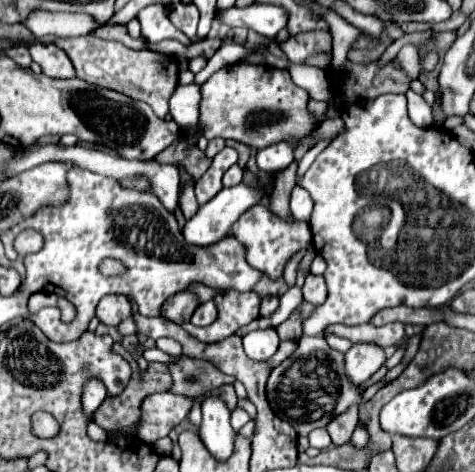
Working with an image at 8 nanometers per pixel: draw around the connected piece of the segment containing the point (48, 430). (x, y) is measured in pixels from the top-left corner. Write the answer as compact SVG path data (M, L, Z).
M36 413L32 417L32 427L38 437L54 437L58 433L58 423L48 413Z

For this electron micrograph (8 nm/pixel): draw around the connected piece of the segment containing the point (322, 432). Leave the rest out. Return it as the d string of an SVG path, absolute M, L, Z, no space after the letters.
M320 427L320 429L314 429L310 435L308 435L308 439L310 439L310 445L312 447L316 447L316 449L328 449L330 445L332 445L332 439L328 437L328 431L326 431L326 427Z

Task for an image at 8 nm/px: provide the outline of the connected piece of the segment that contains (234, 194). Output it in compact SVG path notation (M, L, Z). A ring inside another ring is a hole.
M246 183L222 189L212 201L202 205L198 213L184 225L182 233L190 245L214 245L222 241L236 217L254 207L260 199L260 191Z

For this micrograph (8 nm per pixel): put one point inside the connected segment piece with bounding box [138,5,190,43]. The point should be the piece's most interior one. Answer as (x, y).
(156, 26)

